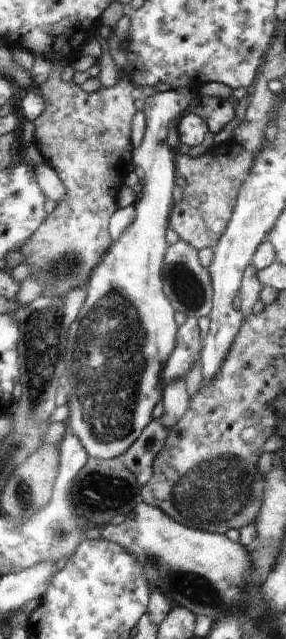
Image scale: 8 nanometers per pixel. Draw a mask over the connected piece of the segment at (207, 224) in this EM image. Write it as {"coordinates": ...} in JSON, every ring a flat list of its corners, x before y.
{"coordinates":[[234,140,212,145,198,157,181,154,177,150,174,150,174,156,176,172,186,180,186,186,182,190,182,200,173,204,168,227,197,251,216,246,230,222,238,190,242,188,242,182,250,172,255,156]]}

